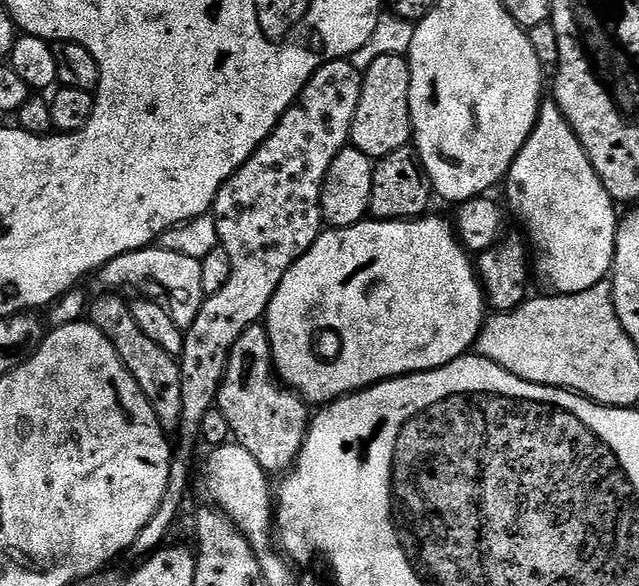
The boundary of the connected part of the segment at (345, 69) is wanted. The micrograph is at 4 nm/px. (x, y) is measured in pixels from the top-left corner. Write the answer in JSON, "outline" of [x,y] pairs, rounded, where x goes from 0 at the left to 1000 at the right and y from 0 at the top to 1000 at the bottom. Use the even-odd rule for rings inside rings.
{"outline":[[[549,102],[518,104],[510,108],[482,138],[482,147],[469,157],[462,179],[444,191],[432,222],[407,246],[397,265],[358,309],[341,326],[335,352],[335,369],[344,418],[360,435],[360,476],[354,490],[341,497],[341,503],[319,509],[316,524],[304,544],[304,551],[288,570],[288,597],[282,601],[280,619],[285,633],[285,715],[279,744],[282,761],[272,766],[266,817],[260,831],[260,845],[241,872],[241,886],[222,899],[219,918],[207,930],[205,942],[214,944],[214,952],[224,954],[244,942],[264,922],[263,908],[294,848],[294,826],[300,821],[300,765],[307,753],[315,751],[313,725],[319,710],[338,691],[338,676],[354,640],[354,626],[360,613],[360,599],[366,585],[372,585],[372,572],[385,565],[393,555],[402,553],[418,536],[419,519],[435,497],[435,483],[454,462],[454,456],[476,433],[490,415],[499,408],[504,396],[504,365],[501,362],[501,328],[510,292],[516,292],[516,278],[541,253],[551,225],[551,205],[560,183],[563,167],[565,119],[551,113]]]}

